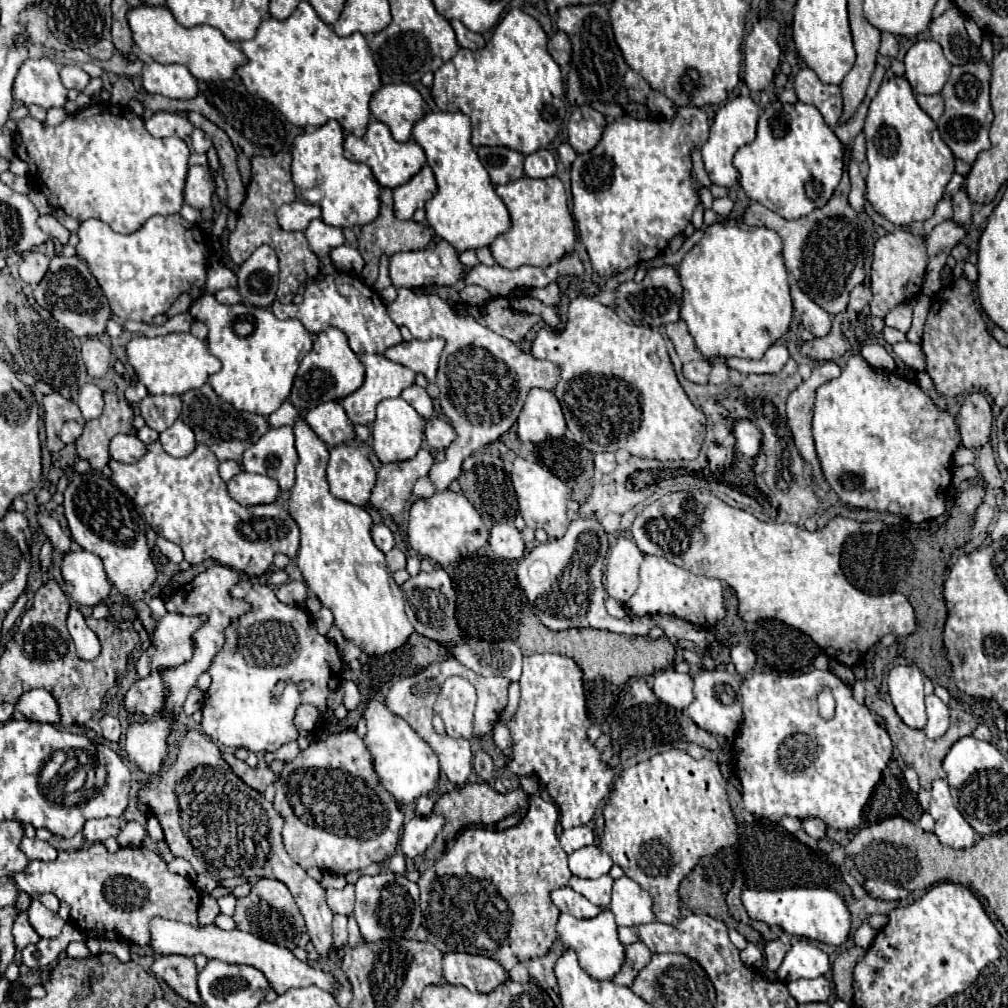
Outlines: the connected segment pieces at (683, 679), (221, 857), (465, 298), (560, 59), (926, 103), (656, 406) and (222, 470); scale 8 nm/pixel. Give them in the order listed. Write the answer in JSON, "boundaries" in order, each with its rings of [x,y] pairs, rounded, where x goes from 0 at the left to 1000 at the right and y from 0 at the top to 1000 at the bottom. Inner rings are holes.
{"boundaries":[[[[667,662],[649,668],[649,689],[669,701],[669,703],[679,703],[687,697],[688,688],[687,688],[687,672],[671,668]]],[[[194,723],[185,725],[175,757],[165,761],[153,777],[147,777],[139,785],[139,793],[147,801],[153,801],[153,811],[157,811],[163,822],[171,848],[188,854],[194,866],[214,874],[222,870],[268,870],[284,876],[304,912],[313,945],[321,951],[327,947],[331,941],[329,904],[321,892],[321,880],[306,870],[284,846],[278,828],[282,811],[272,805],[270,797],[262,795],[260,787],[246,781],[228,765],[208,731]]],[[[463,283],[455,288],[455,293],[460,302],[476,305],[488,294],[482,288],[473,283]]],[[[552,31],[544,41],[544,53],[556,66],[562,66],[565,63],[565,41],[558,31]]],[[[911,94],[909,98],[911,98],[911,104],[913,104],[927,120],[933,118],[933,114],[935,114],[935,110],[937,110],[937,98],[935,98],[935,94]]],[[[573,293],[565,299],[562,322],[554,328],[536,326],[528,338],[528,352],[544,356],[556,364],[552,396],[558,402],[563,432],[583,447],[613,447],[621,445],[631,453],[641,455],[690,455],[700,430],[700,414],[687,402],[675,384],[665,360],[657,332],[643,322],[619,318],[607,305],[601,305],[585,295]]],[[[220,457],[218,463],[216,463],[216,469],[222,477],[228,477],[232,471],[236,471],[236,467],[240,467],[240,465],[234,457]]]]}

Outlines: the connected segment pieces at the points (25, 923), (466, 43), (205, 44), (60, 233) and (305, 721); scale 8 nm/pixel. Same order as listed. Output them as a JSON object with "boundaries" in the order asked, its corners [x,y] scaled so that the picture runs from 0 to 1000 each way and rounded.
{"boundaries":[[[[22,904],[18,906],[16,914],[14,914],[14,920],[12,920],[12,928],[14,928],[14,936],[16,936],[16,957],[22,957],[22,941],[30,936],[38,936],[40,930],[38,926],[32,922],[30,914],[28,914],[28,908]]],[[[452,19],[446,21],[446,25],[448,25],[450,33],[452,33],[452,39],[454,39],[456,47],[462,47],[462,49],[478,49],[478,47],[480,47],[482,41],[480,41],[478,35],[462,29],[462,27],[460,27],[456,21],[452,21]]],[[[137,5],[127,11],[127,25],[131,31],[131,39],[135,47],[151,57],[157,63],[181,63],[187,70],[198,80],[222,80],[234,72],[234,66],[244,61],[242,53],[234,47],[234,43],[226,41],[220,31],[210,25],[194,25],[194,27],[181,27],[165,7],[149,7]]],[[[40,213],[36,221],[38,221],[38,225],[40,225],[42,229],[46,229],[52,237],[58,237],[62,243],[67,241],[67,235],[69,235],[67,227],[63,227],[52,213]]],[[[300,697],[296,703],[294,703],[294,711],[292,711],[292,719],[296,725],[312,725],[313,721],[313,713],[315,713],[315,703],[312,703],[310,699],[306,697]]]]}

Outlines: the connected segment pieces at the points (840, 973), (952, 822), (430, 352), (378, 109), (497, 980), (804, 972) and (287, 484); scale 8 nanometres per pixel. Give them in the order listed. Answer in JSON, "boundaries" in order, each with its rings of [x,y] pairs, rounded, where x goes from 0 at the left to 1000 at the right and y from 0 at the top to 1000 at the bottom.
{"boundaries":[[[[843,939],[835,943],[825,957],[825,971],[829,977],[829,987],[841,997],[845,997],[845,963],[857,945],[859,941],[855,939]]],[[[929,773],[925,777],[925,797],[923,797],[923,809],[929,814],[929,830],[933,836],[944,840],[944,842],[958,842],[968,836],[968,826],[960,818],[960,814],[952,809],[948,803],[938,773]]],[[[409,336],[385,344],[379,352],[391,360],[399,360],[401,364],[413,370],[419,370],[425,378],[433,378],[435,356],[438,346],[440,346],[438,336],[425,336],[425,338]]],[[[385,82],[369,94],[367,112],[387,126],[391,138],[405,140],[411,122],[419,118],[423,110],[419,94],[409,84]]],[[[442,945],[440,969],[448,977],[460,977],[466,983],[486,985],[504,971],[504,965],[490,951],[466,945]]],[[[793,932],[782,941],[776,957],[772,959],[772,971],[776,975],[788,973],[788,971],[808,971],[817,967],[823,961],[821,947],[801,932]]],[[[288,422],[266,426],[264,432],[250,439],[240,451],[242,467],[272,475],[278,487],[286,487],[292,481],[294,459],[296,449],[292,443],[292,428]]]]}

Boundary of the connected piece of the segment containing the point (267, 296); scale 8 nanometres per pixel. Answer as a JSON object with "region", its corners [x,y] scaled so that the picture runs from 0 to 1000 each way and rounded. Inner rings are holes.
{"region":[[[260,243],[256,245],[236,267],[234,271],[234,277],[236,277],[236,291],[242,295],[242,301],[246,303],[252,303],[252,305],[268,305],[272,299],[274,299],[274,287],[276,287],[276,255],[272,251],[270,245],[266,243]]]}

